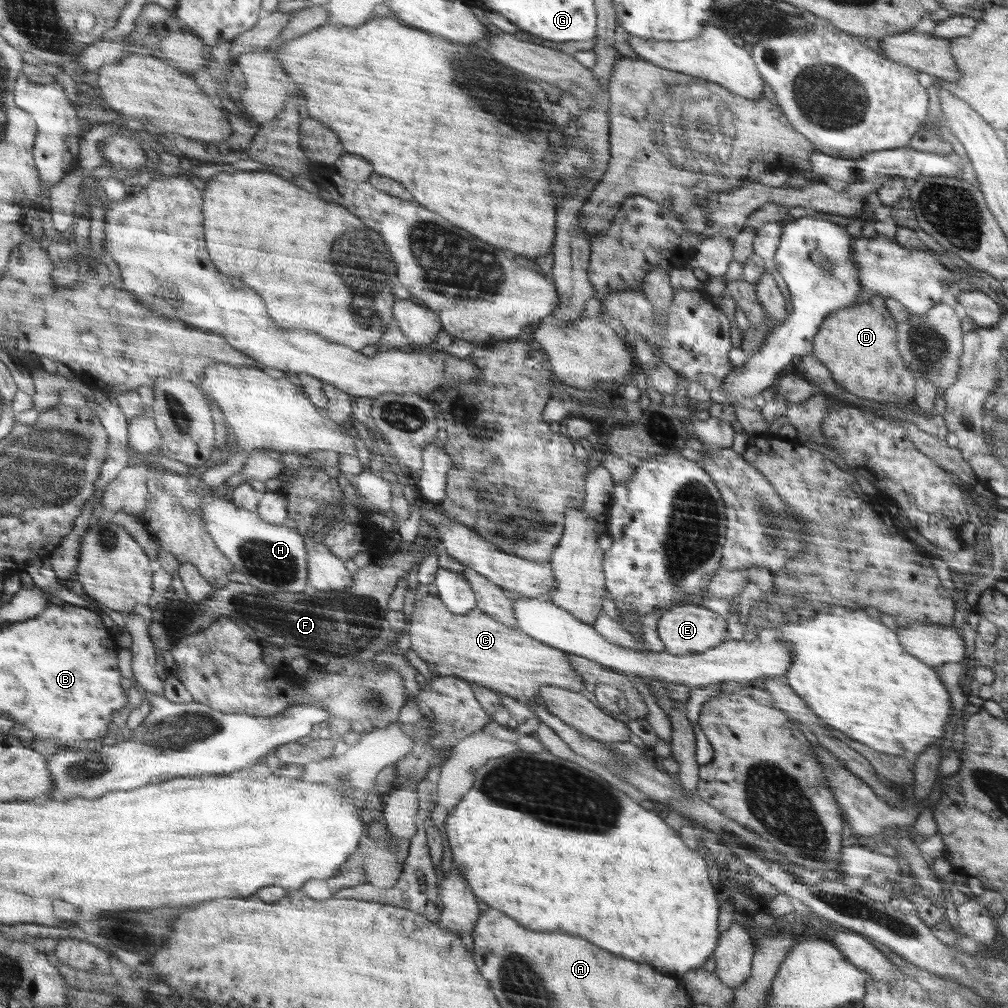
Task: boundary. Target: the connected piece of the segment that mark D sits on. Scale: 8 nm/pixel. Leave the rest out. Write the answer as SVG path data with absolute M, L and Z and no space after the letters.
M876 296L870 302L860 302L852 308L842 308L842 310L832 312L822 324L822 328L818 330L817 336L813 337L812 355L830 369L832 378L838 384L840 390L847 390L863 399L881 403L892 402L904 408L912 408L916 380L914 380L914 375L906 368L906 364L900 358L896 340L898 340L896 320L886 310L884 298Z

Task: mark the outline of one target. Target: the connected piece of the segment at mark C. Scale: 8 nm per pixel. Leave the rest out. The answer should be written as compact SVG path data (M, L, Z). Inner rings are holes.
M434 595L426 596L414 604L405 632L410 635L410 648L434 669L471 683L480 683L519 700L527 701L529 698L538 696L540 688L546 686L560 687L585 694L584 677L574 671L567 652L544 644L542 641L534 640L534 637L522 632L522 629L508 627L502 621L482 612L478 607L466 614L454 614L446 608L440 598Z

